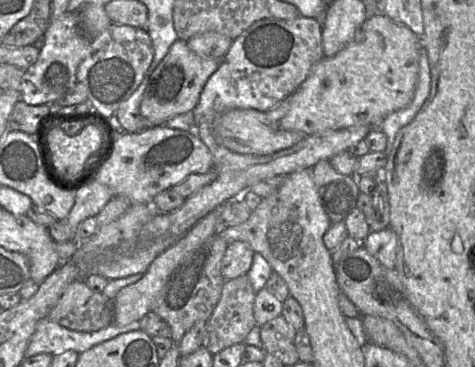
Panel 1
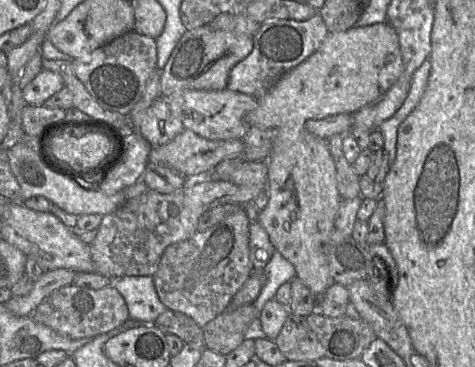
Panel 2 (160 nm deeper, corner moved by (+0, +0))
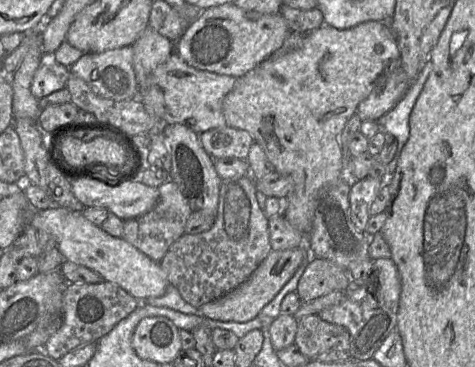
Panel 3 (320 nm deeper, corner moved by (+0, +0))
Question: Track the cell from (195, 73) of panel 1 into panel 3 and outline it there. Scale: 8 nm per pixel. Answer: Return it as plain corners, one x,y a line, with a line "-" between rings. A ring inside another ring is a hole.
227,2
203,10
176,42
176,53
198,70
240,78
279,50
290,32
279,12
259,13

